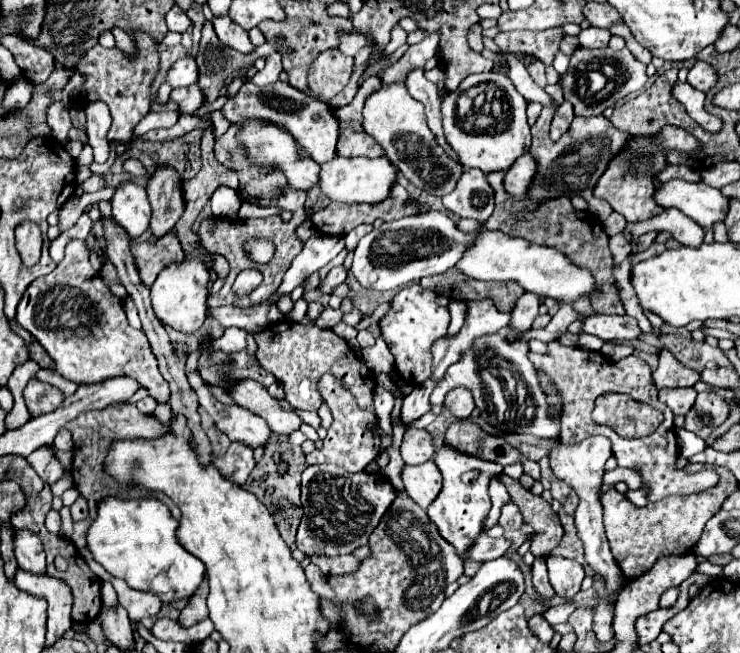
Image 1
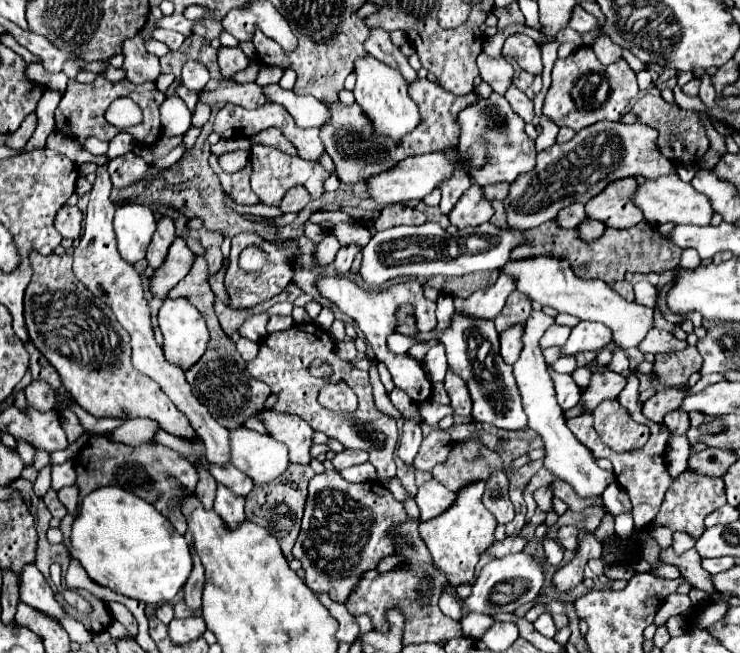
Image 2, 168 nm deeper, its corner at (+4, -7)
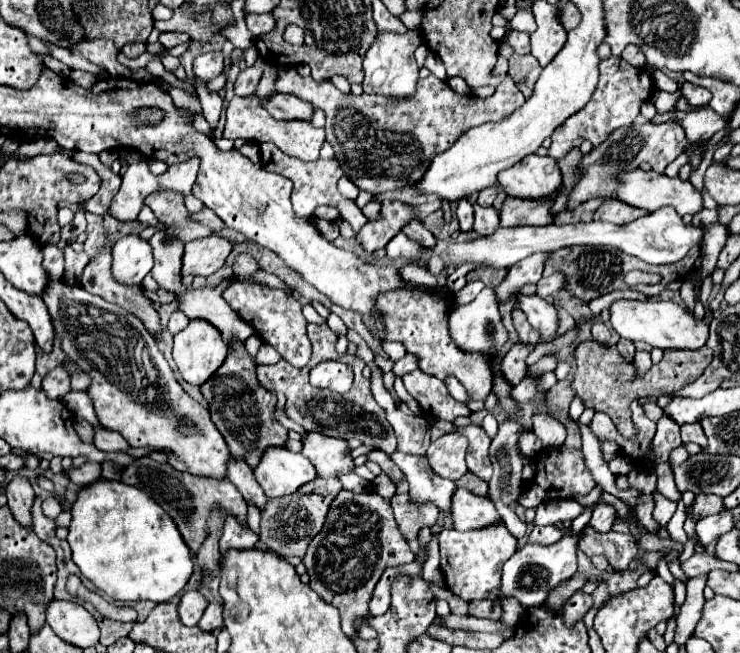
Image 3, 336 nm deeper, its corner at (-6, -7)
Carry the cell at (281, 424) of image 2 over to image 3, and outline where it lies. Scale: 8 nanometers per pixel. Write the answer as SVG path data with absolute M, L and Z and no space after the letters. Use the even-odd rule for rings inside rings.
M307 433L303 439L303 455L313 461L319 477L339 477L355 469L351 449L345 439Z

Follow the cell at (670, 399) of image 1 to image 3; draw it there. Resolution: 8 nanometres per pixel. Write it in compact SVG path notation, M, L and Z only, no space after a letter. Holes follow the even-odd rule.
M699 423L681 425L681 439L683 439L683 443L697 443L697 445L701 445L701 449L707 449L707 437Z

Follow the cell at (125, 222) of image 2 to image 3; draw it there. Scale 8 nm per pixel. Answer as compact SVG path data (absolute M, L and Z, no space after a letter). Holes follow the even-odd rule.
M137 235L119 239L111 249L111 257L111 275L123 285L139 285L153 265L151 247Z

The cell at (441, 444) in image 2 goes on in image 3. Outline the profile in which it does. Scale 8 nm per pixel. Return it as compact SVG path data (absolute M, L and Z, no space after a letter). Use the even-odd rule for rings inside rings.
M455 431L435 439L429 445L425 457L437 475L457 481L467 473L465 451L467 451L467 437Z

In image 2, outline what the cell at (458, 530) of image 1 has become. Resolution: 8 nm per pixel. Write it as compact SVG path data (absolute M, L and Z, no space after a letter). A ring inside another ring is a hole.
M473 481L473 483L465 485L461 491L457 491L457 499L453 501L453 505L449 509L445 509L441 515L437 515L429 521L421 521L421 525L419 525L419 533L425 539L435 565L449 577L453 587L459 583L475 581L473 569L475 569L479 557L483 555L483 551L495 541L495 537L493 537L493 531L497 527L495 517L487 511L487 507L481 501L485 485L487 485L485 481Z

